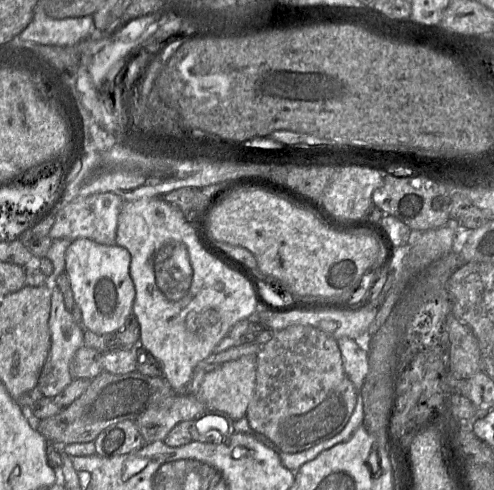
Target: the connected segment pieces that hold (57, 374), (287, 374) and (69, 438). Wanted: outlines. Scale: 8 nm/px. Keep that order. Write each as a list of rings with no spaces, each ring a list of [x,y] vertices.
[[[53,286],[51,294],[49,330],[51,335],[50,351],[36,387],[42,392],[43,397],[52,399],[74,380],[71,374],[71,362],[84,340],[84,328],[67,311],[63,295],[57,286]]]
[[[291,325],[274,332],[256,357],[256,383],[245,416],[253,430],[265,435],[283,452],[299,453],[344,429],[355,408],[356,391],[345,373],[336,339],[309,325]]]
[[[103,371],[101,374],[91,379],[86,390],[70,405],[62,408],[56,415],[40,420],[37,431],[54,446],[94,442],[96,437],[110,425],[126,420],[135,422],[148,409],[174,395],[174,393],[177,392],[173,390],[165,378],[146,376],[138,371],[126,374],[111,374]]]

